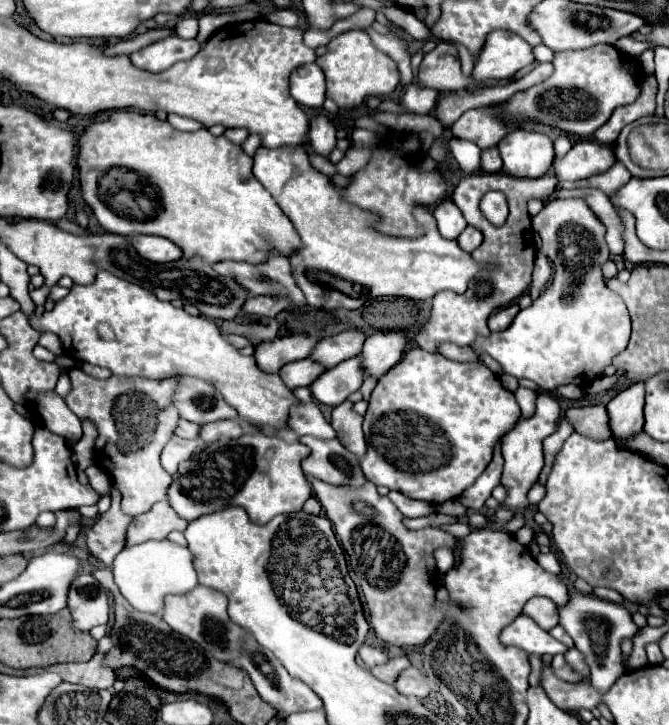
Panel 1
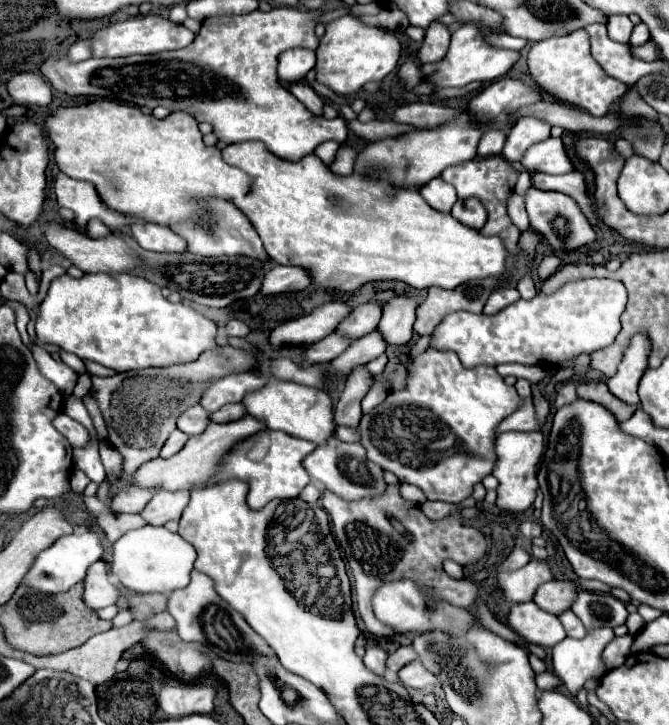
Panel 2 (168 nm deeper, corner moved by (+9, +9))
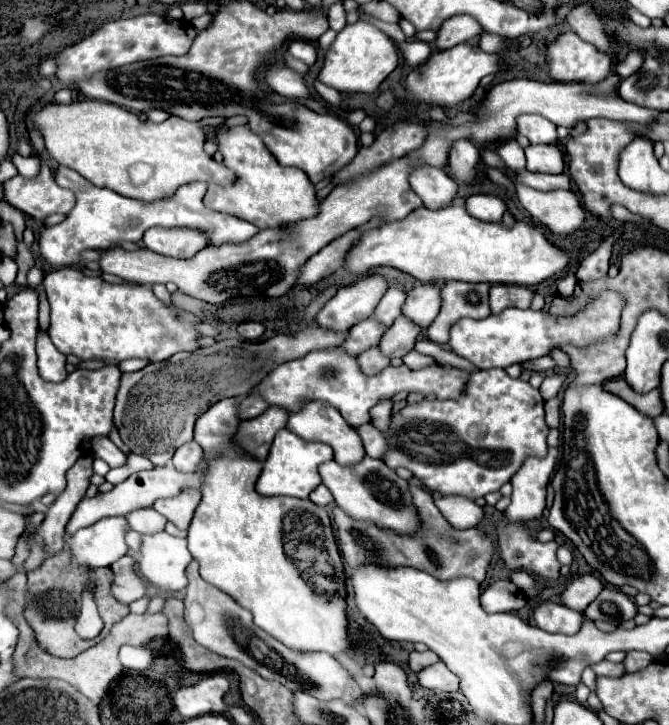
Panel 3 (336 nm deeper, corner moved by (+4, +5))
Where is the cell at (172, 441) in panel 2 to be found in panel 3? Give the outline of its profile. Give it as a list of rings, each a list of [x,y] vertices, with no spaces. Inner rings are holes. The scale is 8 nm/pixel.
[[[190,441],[182,447],[178,447],[178,451],[174,453],[172,463],[182,473],[194,473],[198,469],[198,465],[200,465],[198,461],[202,461],[202,457],[204,457],[202,447],[196,441]]]

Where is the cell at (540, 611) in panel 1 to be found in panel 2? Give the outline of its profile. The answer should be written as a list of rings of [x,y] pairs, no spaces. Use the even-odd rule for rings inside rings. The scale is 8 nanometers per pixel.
[[[549,581],[537,587],[533,595],[533,603],[537,603],[543,611],[559,615],[561,611],[569,609],[573,597],[577,595],[577,587],[571,581]]]

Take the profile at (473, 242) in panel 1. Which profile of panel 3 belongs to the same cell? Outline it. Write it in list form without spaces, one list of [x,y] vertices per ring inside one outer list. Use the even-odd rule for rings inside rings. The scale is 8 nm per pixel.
[[[472,195],[468,197],[466,211],[482,221],[500,221],[506,213],[506,203],[496,195]]]

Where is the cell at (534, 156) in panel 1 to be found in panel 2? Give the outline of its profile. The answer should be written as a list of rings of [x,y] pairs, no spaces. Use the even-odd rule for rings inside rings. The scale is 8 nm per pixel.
[[[533,117],[519,119],[517,125],[507,133],[507,141],[505,141],[505,147],[503,147],[503,157],[511,163],[521,161],[525,151],[531,145],[549,137],[549,129],[551,127],[547,123],[541,123],[539,119],[533,119]]]

